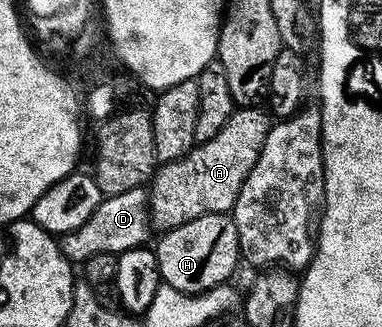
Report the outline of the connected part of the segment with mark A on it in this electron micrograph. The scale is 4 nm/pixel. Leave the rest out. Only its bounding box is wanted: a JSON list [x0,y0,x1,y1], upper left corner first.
[148,106,272,233]

